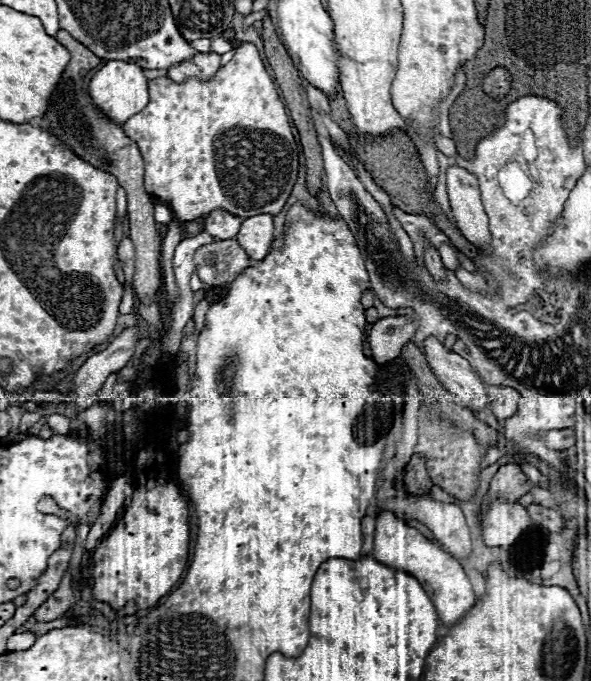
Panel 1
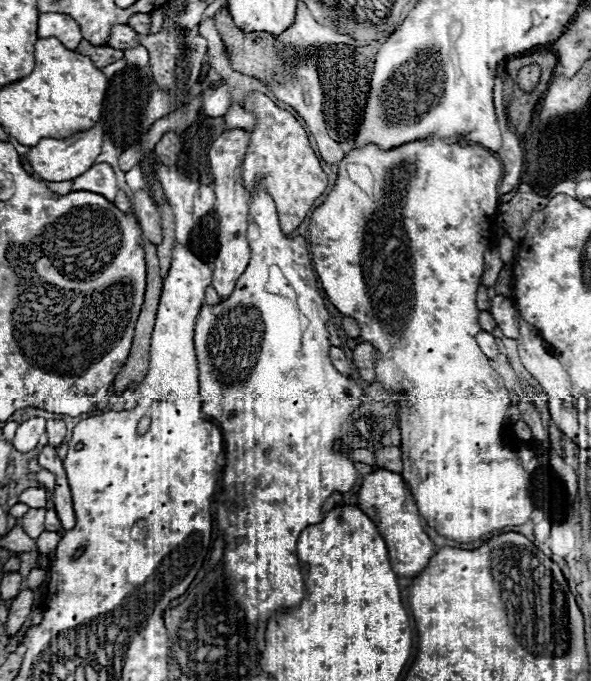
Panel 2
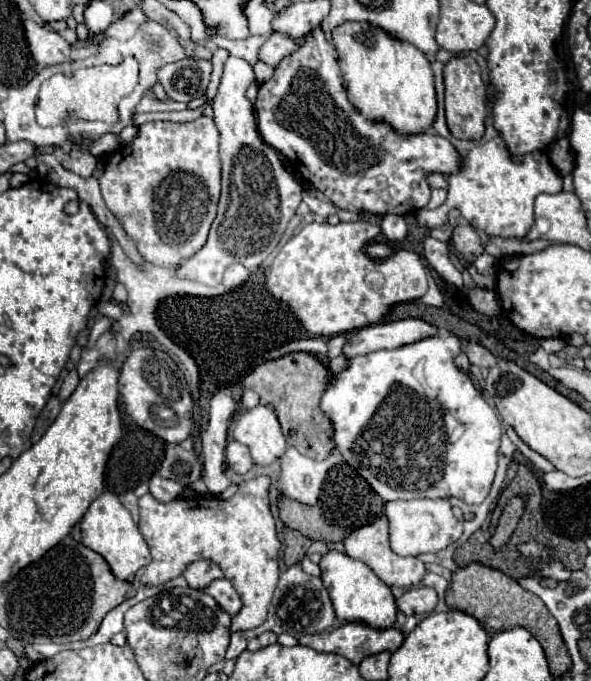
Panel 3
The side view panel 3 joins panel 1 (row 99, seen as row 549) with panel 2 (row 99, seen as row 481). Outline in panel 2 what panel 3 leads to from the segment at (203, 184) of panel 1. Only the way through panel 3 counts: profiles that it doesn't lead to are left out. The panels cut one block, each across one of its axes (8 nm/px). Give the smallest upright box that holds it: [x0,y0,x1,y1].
[242,92,328,234]

